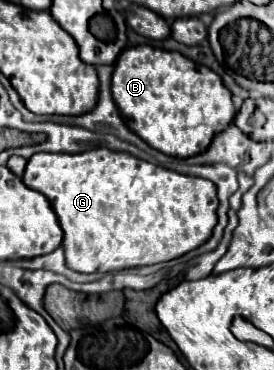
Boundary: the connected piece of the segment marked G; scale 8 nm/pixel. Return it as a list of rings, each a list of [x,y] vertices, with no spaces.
[[[106,147],[76,155],[34,153],[28,159],[22,181],[26,183],[26,187],[46,195],[52,203],[64,231],[62,247],[68,267],[80,273],[120,271],[176,259],[202,245],[212,235],[212,229],[216,225],[218,197],[216,185],[212,185],[212,181],[182,175],[148,161],[140,161],[130,153],[110,151]]]

